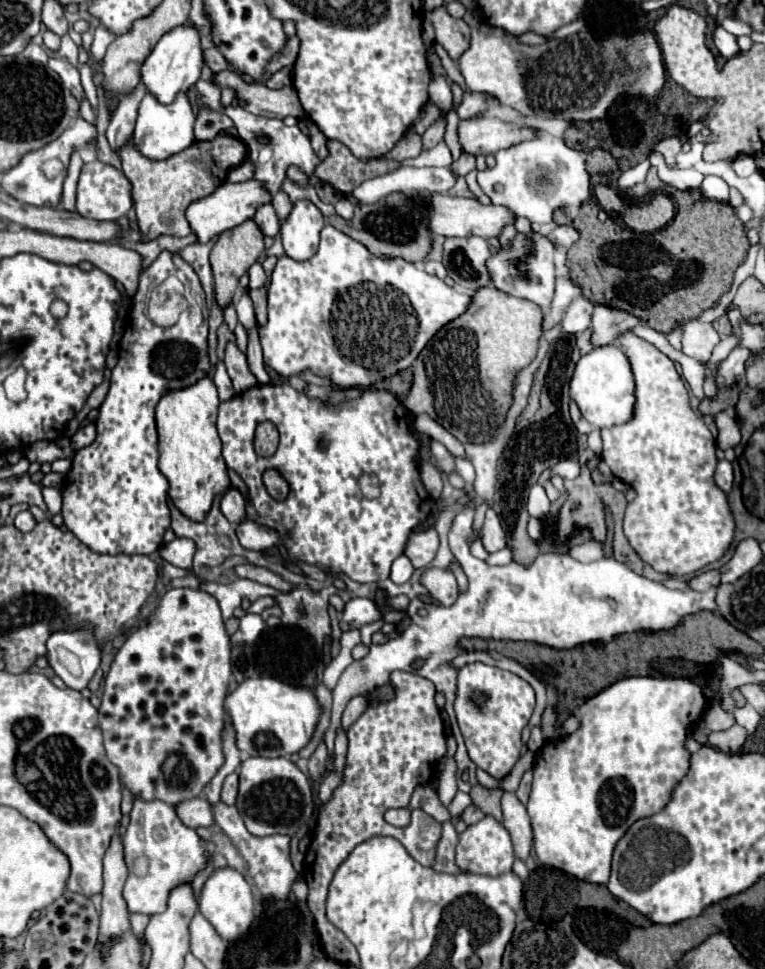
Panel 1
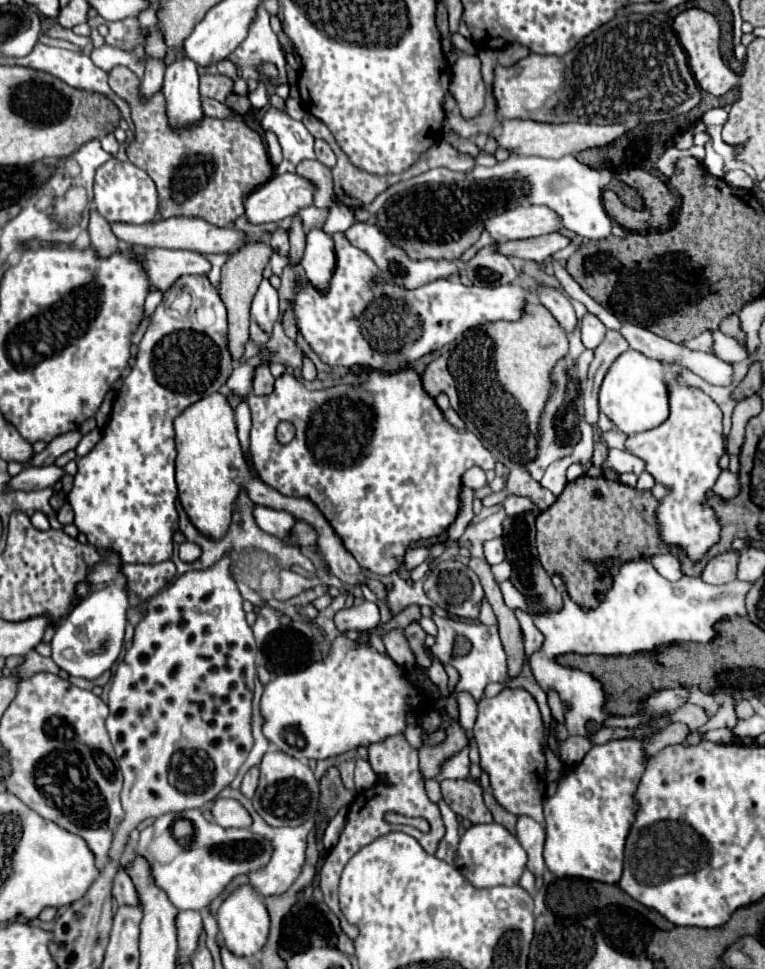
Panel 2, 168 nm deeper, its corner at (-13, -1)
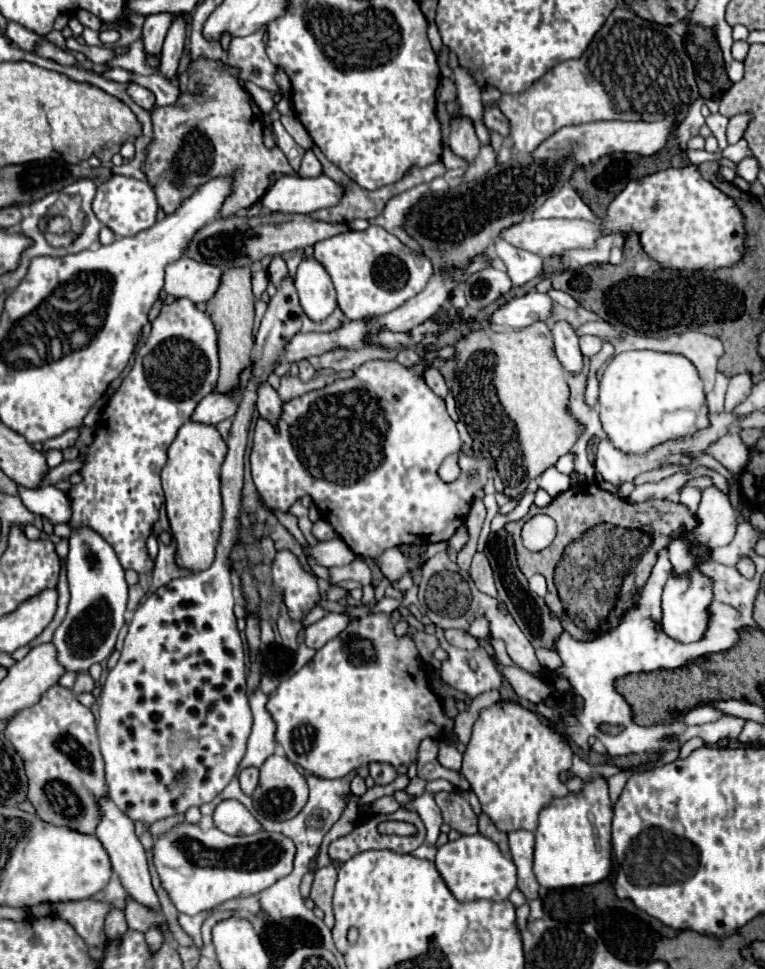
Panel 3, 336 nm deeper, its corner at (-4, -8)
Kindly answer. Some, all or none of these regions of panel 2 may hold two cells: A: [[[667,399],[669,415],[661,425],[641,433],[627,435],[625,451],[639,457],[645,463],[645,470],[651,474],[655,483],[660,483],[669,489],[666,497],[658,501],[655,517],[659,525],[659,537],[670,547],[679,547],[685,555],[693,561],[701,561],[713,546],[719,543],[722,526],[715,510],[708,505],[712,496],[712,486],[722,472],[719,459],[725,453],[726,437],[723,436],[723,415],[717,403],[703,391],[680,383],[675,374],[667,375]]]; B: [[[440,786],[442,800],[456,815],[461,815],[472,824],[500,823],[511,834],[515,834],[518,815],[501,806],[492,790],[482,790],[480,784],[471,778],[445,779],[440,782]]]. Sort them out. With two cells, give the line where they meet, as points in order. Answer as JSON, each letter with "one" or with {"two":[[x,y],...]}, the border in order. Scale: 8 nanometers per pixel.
{"A":"one","B":{"two":[[484,791],[483,802],[494,821]]}}

